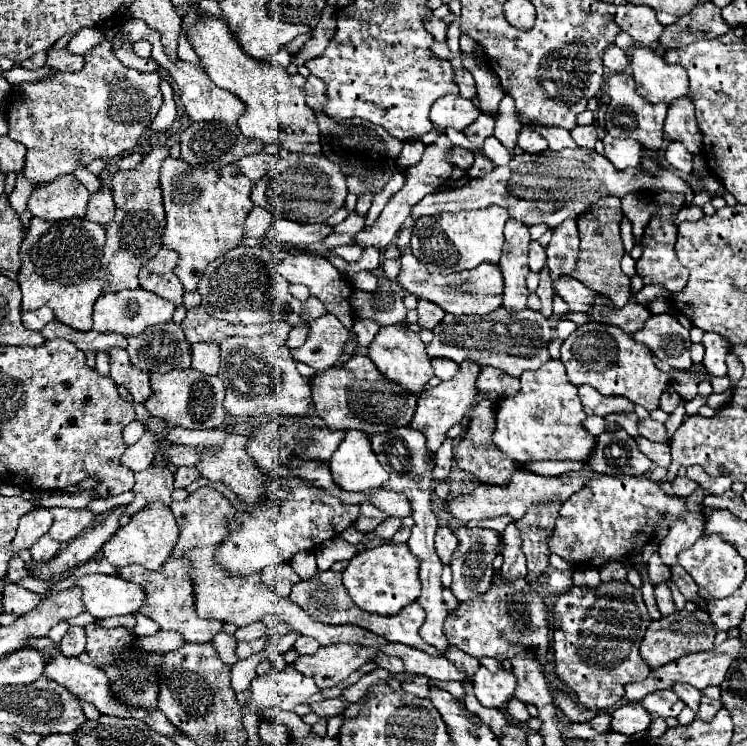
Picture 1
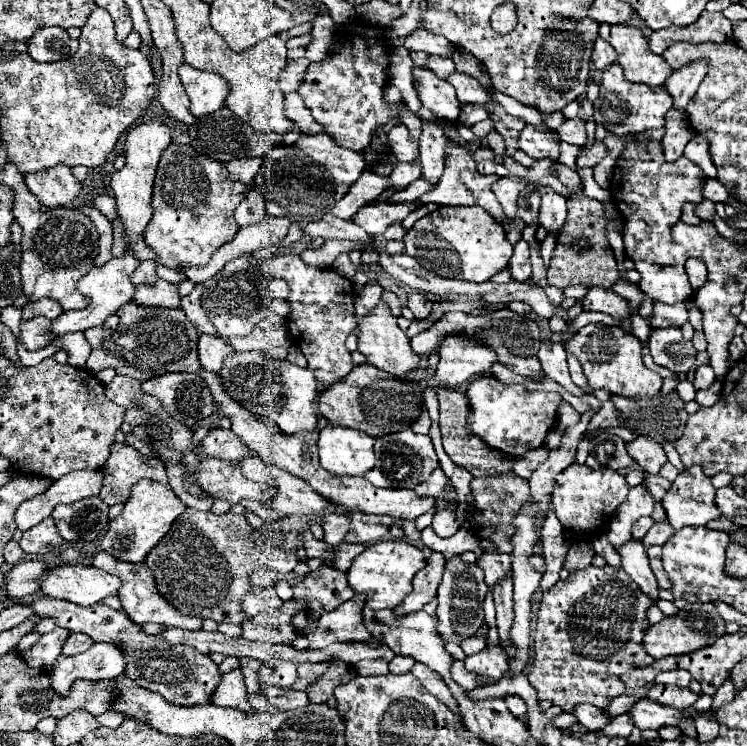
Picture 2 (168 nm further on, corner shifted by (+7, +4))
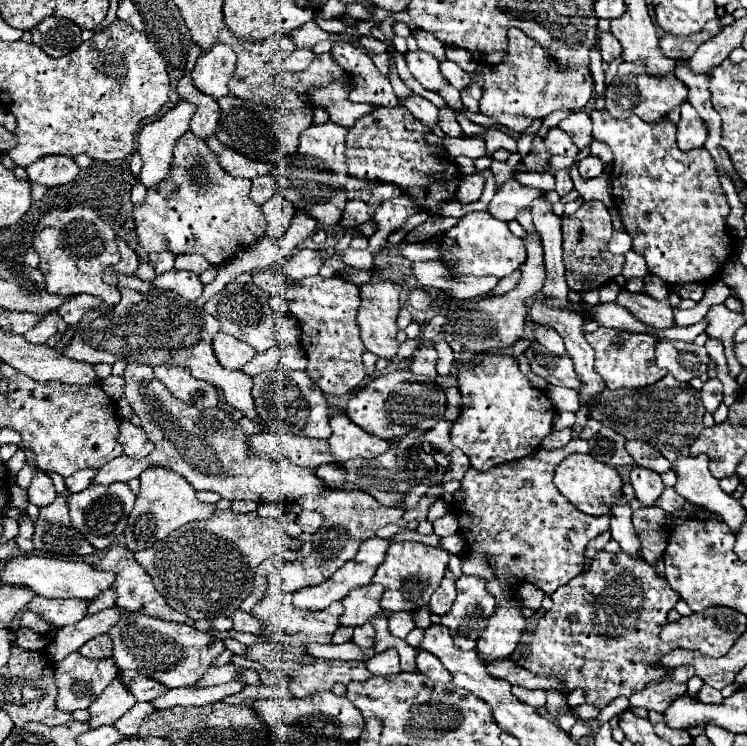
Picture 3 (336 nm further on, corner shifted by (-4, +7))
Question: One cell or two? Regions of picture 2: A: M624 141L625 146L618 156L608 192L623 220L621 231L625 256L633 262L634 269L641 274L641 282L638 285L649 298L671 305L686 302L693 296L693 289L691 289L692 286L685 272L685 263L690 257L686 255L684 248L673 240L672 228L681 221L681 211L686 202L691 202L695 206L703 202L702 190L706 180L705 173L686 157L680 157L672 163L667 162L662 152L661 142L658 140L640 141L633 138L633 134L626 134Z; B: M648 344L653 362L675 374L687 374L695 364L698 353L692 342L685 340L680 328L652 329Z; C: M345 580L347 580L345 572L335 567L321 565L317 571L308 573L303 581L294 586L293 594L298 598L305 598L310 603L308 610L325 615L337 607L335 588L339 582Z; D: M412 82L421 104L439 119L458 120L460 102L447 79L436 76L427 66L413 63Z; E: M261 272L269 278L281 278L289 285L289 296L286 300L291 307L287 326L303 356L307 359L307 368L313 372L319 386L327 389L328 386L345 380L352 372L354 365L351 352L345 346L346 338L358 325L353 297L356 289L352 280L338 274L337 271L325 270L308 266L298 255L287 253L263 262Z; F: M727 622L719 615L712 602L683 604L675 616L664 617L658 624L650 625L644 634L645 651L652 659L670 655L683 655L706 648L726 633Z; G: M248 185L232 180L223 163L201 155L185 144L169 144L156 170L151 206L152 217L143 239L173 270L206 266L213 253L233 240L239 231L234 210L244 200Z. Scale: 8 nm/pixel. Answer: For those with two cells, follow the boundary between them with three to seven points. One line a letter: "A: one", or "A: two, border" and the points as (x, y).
A: one
B: one
C: one
D: one
E: one
F: one
G: one

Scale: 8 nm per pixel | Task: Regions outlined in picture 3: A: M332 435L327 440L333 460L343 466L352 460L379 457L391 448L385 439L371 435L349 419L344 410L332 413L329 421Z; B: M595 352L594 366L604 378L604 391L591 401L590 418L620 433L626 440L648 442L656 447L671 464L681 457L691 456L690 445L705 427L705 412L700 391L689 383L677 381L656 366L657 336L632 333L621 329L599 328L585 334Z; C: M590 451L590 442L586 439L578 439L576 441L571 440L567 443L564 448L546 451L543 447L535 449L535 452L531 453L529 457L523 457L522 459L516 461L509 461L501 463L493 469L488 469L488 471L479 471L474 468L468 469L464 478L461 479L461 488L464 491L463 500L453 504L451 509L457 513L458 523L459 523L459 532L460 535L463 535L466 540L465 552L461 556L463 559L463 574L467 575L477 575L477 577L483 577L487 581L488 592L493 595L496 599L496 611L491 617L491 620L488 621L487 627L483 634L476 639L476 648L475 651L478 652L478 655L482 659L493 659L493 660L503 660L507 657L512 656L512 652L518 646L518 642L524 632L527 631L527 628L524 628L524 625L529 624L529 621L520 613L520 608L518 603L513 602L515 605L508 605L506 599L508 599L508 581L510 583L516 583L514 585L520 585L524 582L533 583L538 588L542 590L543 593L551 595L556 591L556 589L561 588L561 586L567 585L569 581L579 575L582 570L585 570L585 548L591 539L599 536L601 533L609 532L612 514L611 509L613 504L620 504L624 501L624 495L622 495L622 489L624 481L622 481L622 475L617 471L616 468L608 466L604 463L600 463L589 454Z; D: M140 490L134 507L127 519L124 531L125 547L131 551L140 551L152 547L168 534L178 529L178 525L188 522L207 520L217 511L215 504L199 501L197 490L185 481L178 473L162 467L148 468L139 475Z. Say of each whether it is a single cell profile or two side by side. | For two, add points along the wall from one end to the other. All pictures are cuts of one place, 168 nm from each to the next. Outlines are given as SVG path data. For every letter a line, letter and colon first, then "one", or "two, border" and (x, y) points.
A: one
B: two, border (667, 374), (654, 383), (642, 387), (621, 386), (613, 389), (606, 388)
C: two, border (588, 454), (568, 454), (553, 471), (553, 485), (584, 512), (593, 515), (609, 513)
D: one

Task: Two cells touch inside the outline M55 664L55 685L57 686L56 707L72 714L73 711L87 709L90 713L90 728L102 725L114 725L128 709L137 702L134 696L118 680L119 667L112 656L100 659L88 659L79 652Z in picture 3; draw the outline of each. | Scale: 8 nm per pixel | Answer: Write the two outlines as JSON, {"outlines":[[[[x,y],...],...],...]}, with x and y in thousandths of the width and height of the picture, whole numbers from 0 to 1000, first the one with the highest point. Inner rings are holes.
{"outlines":[[[[106,874],[94,875],[91,881],[74,890],[74,918],[76,920],[75,948],[96,957],[98,953],[114,952],[123,944],[131,932],[150,912],[158,909],[159,894],[151,886],[150,879],[134,883],[118,883]]],[[[158,909],[150,912],[139,926],[127,936],[126,941],[118,946],[120,956],[120,976],[130,976],[137,972],[153,972],[157,964],[163,961],[171,950],[182,942],[179,933],[162,918]]]]}

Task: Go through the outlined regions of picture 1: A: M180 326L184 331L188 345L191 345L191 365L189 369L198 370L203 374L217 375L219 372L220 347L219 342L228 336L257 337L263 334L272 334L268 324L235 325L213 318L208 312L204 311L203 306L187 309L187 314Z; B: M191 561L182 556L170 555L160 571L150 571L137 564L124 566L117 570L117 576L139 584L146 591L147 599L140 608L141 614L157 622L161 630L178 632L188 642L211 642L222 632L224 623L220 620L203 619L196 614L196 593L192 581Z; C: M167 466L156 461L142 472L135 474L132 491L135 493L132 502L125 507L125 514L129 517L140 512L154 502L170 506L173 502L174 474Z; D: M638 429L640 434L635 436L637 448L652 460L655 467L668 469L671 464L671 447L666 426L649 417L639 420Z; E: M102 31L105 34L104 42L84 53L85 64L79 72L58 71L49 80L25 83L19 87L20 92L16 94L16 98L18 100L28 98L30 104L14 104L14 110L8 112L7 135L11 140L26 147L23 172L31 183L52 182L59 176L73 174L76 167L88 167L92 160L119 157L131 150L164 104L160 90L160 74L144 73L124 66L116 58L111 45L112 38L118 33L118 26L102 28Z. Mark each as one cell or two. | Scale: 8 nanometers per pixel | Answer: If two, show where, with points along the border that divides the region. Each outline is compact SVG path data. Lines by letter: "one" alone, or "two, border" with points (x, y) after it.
A: two, border (218, 343), (199, 341), (191, 345)
B: one
C: one
D: two, border (639, 436), (641, 435), (652, 441), (668, 443)
E: one

